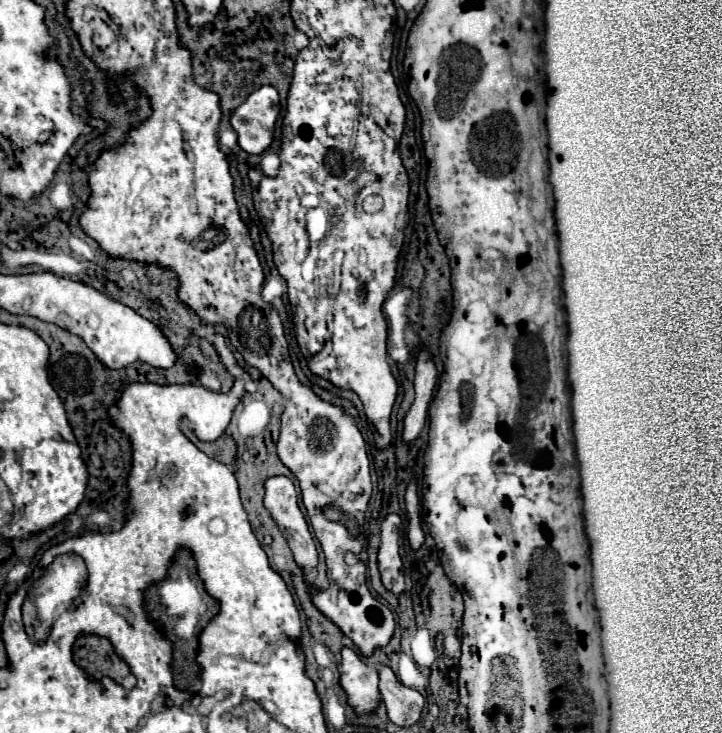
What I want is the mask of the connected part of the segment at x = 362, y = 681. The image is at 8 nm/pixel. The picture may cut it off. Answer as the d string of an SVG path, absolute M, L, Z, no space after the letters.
M342 648L340 684L348 696L348 702L358 714L372 712L380 704L378 674L368 668L352 648Z

